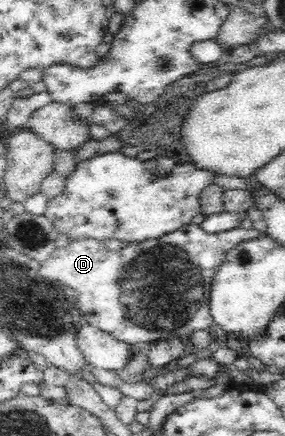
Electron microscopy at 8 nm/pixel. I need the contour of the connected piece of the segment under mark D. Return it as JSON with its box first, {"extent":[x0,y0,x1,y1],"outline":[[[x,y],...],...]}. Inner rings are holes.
{"extent":[39,223,268,345],"outline":[[[189,223],[174,233],[129,244],[120,251],[110,251],[103,242],[95,239],[74,240],[62,249],[56,248],[41,264],[39,274],[74,291],[75,304],[86,323],[110,333],[119,341],[132,345],[139,341],[150,343],[170,337],[183,339],[194,331],[205,330],[213,325],[214,319],[209,307],[212,279],[228,251],[244,242],[263,237],[268,237],[266,231],[241,227],[227,233],[207,234],[200,225]]]}

